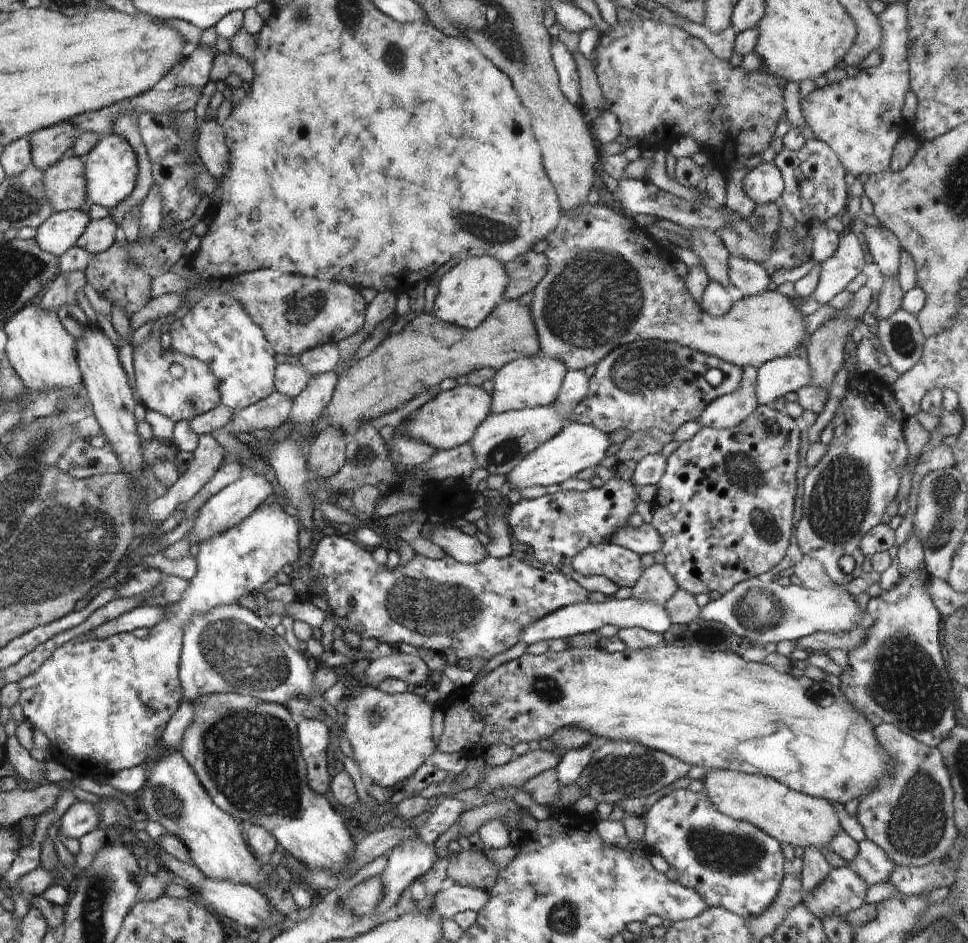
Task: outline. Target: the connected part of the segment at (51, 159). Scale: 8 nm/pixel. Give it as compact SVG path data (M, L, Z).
M70 121L33 132L29 135L32 164L46 170L71 152L78 134L81 133Z

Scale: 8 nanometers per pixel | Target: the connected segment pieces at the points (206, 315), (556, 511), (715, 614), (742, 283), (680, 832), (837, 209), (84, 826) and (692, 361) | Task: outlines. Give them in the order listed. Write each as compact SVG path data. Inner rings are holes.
M214 290L204 295L181 320L172 322L169 333L174 350L210 365L219 379L222 403L233 411L258 403L276 391L274 349L246 309L227 293Z
M616 475L614 480L606 481L602 487L594 486L586 492L560 490L535 499L522 498L512 505L508 522L515 540L528 544L542 564L552 564L589 593L602 592L604 596L612 596L619 589L614 581L604 575L582 576L572 568L571 560L587 546L608 543L615 530L623 527L628 516L636 511L636 498L640 501L638 489L635 490L631 480L619 479Z
M752 577L735 584L725 595L709 601L701 608L699 620L714 621L728 627L734 634L746 637L752 644L768 644L780 640L798 640L815 632L840 633L850 632L860 627L862 615L866 610L856 603L855 596L844 588L843 583L823 586L820 590L806 589L802 585L783 587L771 581L768 584Z
M730 254L728 268L729 281L744 297L767 290L770 275L760 263Z
M676 789L660 797L643 816L649 851L656 850L678 872L677 882L696 891L709 907L722 907L740 916L753 917L767 911L778 894L783 876L781 842L748 821L726 816L711 803L709 796L688 789Z
M816 138L808 139L800 150L791 151L784 148L772 162L778 167L783 178L780 202L791 212L790 222L798 220L809 228L812 219L826 222L833 216L841 215L847 208L849 186L844 181L847 172L836 153L825 142Z
M76 800L58 822L58 832L66 838L80 840L84 834L96 830L99 823L96 804Z
M660 339L638 340L620 348L616 347L595 366L584 398L570 411L569 416L572 423L594 426L607 435L620 428L628 428L630 431L659 428L661 431L673 433L685 422L696 421L704 407L715 398L734 392L741 385L742 375L743 369L738 365L698 352L696 349ZM710 368L718 368L723 374L723 380L718 386L712 386L704 379L704 374Z

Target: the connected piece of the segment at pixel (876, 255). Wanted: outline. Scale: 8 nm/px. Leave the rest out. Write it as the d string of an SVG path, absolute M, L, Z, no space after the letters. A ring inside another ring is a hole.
M882 226L864 227L868 254L872 255L884 277L897 274L900 266L899 240L893 232Z

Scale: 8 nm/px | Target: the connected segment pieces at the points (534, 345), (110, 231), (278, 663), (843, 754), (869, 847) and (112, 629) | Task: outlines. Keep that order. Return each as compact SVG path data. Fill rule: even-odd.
M502 298L494 307L494 310L473 329L465 329L452 323L438 320L434 315L423 311L412 322L396 332L388 334L368 356L352 363L344 375L337 377L337 383L329 400L328 406L322 414L313 422L311 431L307 436L308 442L312 442L315 435L321 433L326 427L336 427L348 436L354 434L367 420L378 418L388 412L392 412L402 406L404 402L410 402L420 392L438 386L446 378L458 378L473 370L488 366L498 370L514 359L538 355L540 352L538 335L533 323L529 306L521 306L516 301L507 301Z
M111 214L101 219L92 219L92 222L88 223L86 230L80 235L77 245L91 255L104 252L114 244L116 230L118 230L118 224Z
M238 603L233 605L222 605L214 608L212 611L206 611L203 615L196 615L190 623L183 626L186 629L186 634L183 636L182 650L182 666L179 668L179 679L183 688L183 697L179 704L179 710L172 715L170 722L167 724L162 736L159 738L157 747L157 755L147 758L138 767L124 769L123 771L102 775L105 778L104 782L108 784L108 789L116 789L122 791L126 795L139 794L144 783L149 779L152 769L164 757L171 755L179 750L184 732L193 721L194 703L198 702L201 697L218 693L239 693L240 695L248 695L256 697L261 701L268 703L276 703L283 706L288 706L287 702L296 694L305 698L310 702L309 698L318 690L314 684L314 671L308 665L308 660L303 655L303 652L296 652L287 643L284 637L276 634L275 629L270 628L264 621L250 609L240 606Z
M660 644L654 648L631 649L624 652L609 653L599 646L589 648L568 647L561 652L546 651L541 655L525 653L511 662L505 663L490 674L476 680L467 687L456 687L450 694L450 699L443 708L444 730L438 742L437 749L441 753L464 752L474 756L482 756L488 747L492 745L506 745L514 747L518 743L540 742L544 738L550 738L554 731L562 727L580 727L589 730L593 738L617 740L620 742L638 743L654 750L659 750L690 763L691 765L704 766L704 768L726 769L745 772L751 775L772 777L774 780L785 784L796 792L801 792L813 797L820 797L828 802L846 804L850 800L859 800L866 795L872 795L892 770L895 760L877 742L875 726L846 698L846 695L837 687L827 681L815 681L805 675L793 677L790 672L774 668L765 663L746 661L742 656L733 652L708 651L696 646L675 646Z
M864 839L858 843L856 856L851 860L849 867L868 886L872 886L886 882L895 866L879 846Z
M138 606L118 618L101 624L89 632L95 639L105 639L118 633L131 633L136 628L152 628L165 618L166 606Z

